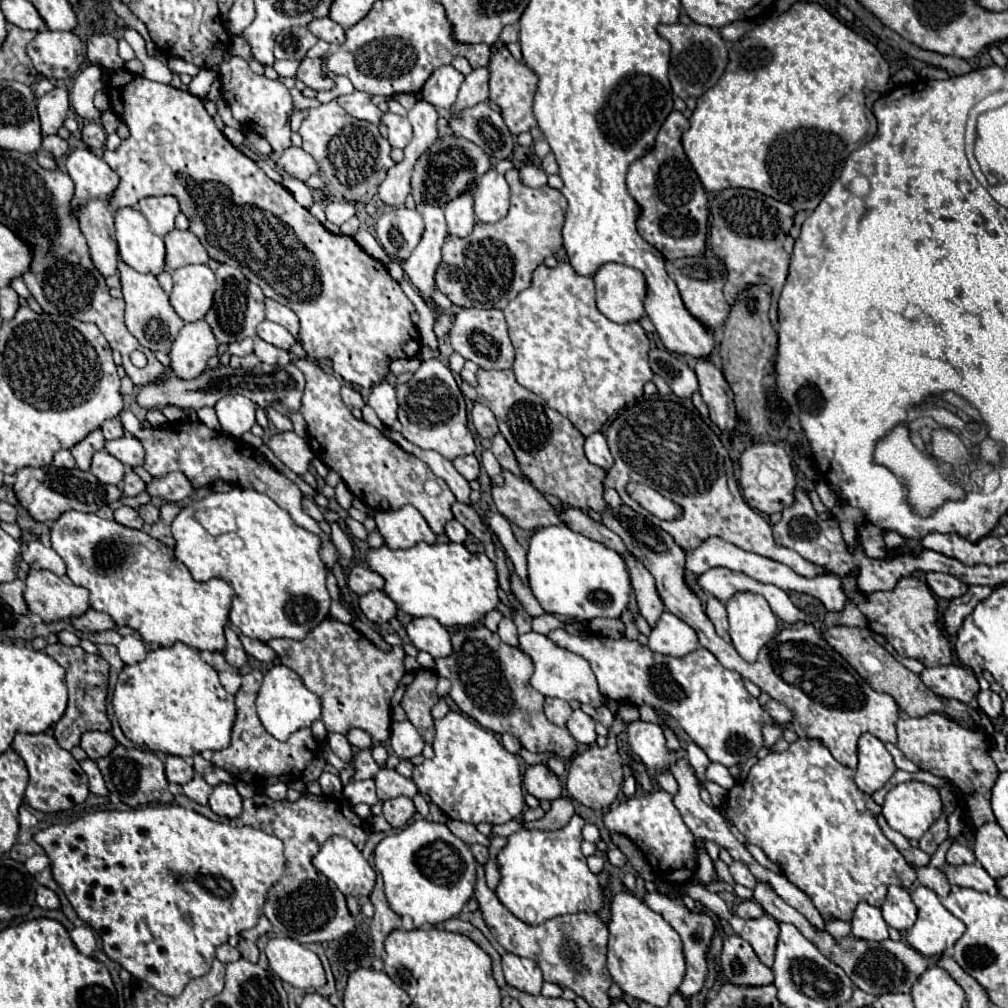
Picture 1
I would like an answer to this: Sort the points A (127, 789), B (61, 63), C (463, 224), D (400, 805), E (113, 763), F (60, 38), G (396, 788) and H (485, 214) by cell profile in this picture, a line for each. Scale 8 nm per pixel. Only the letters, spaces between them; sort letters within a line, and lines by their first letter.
A E
B F
C
D
G
H

